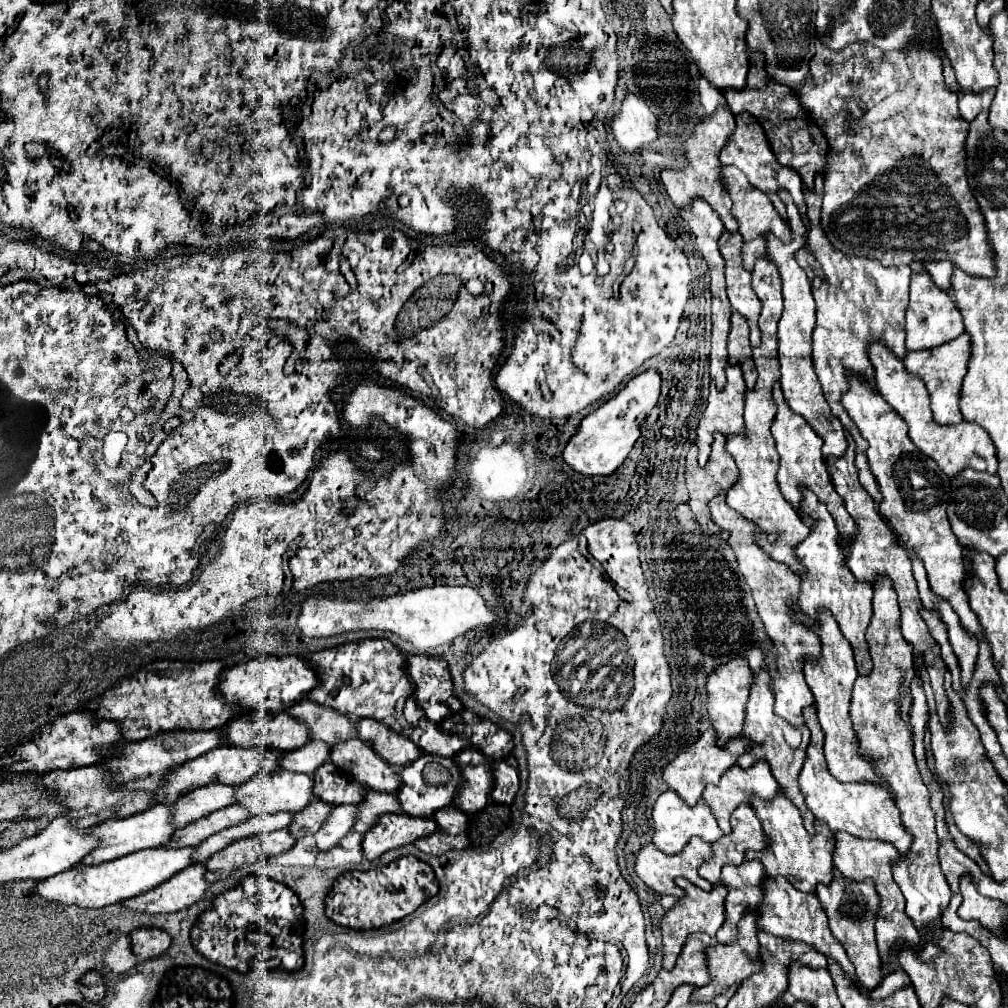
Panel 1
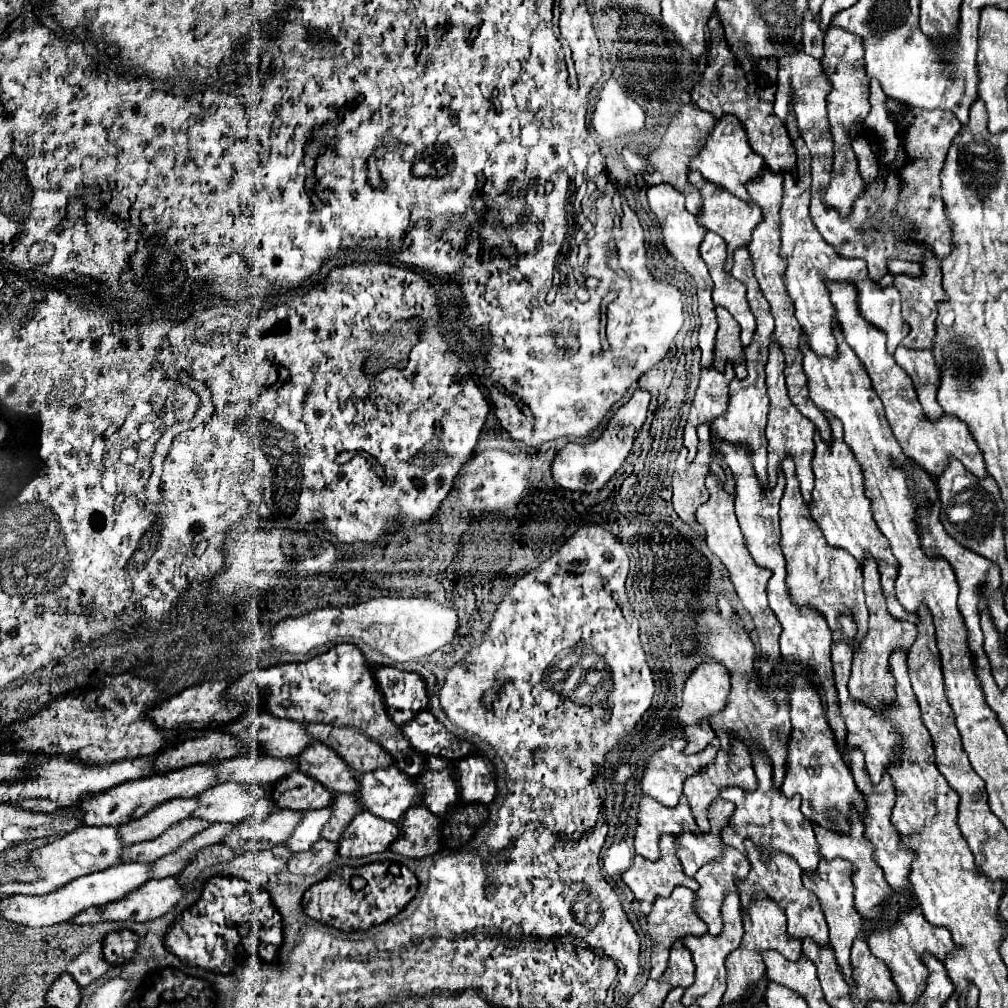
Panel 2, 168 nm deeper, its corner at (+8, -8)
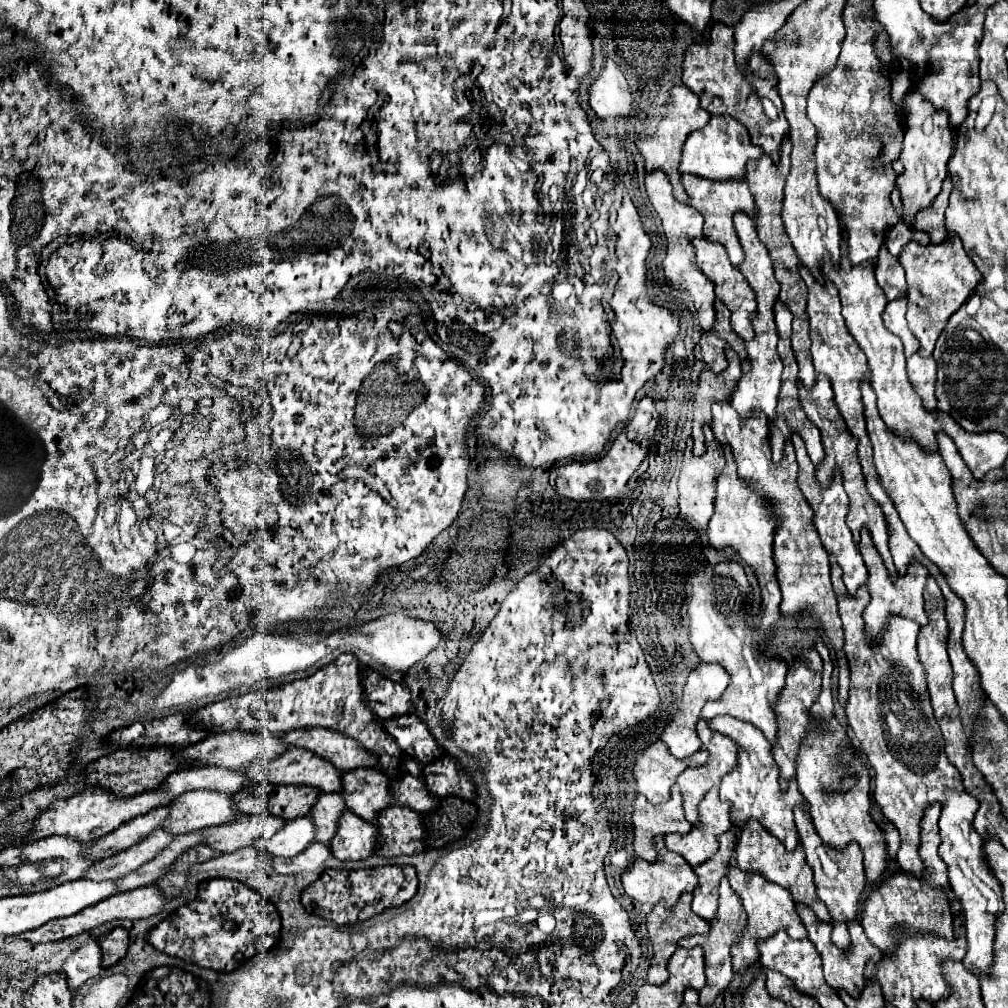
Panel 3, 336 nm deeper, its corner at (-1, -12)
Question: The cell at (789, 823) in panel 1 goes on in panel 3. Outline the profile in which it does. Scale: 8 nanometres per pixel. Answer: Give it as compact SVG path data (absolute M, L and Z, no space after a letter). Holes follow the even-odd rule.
M723 715L723 717L711 719L711 727L715 731L731 737L739 745L737 769L733 769L731 773L727 773L721 779L721 789L719 789L721 801L731 803L731 821L735 825L743 827L747 823L747 819L759 819L759 823L769 833L773 833L787 849L795 849L799 835L797 835L797 829L795 829L795 823L793 823L793 807L803 801L801 791L797 789L795 777L791 777L789 787L785 791L781 791L779 767L777 767L777 763L771 755L771 745L765 739L765 735L761 733L761 729L757 729L755 725L749 725L745 721L735 719L735 717Z

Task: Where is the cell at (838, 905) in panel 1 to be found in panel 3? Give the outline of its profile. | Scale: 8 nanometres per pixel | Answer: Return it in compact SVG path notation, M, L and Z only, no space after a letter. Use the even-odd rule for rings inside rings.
M803 801L801 805L795 805L795 825L801 837L801 845L806 856L806 861L811 865L815 873L815 885L819 899L827 905L829 915L831 915L831 925L833 925L833 941L841 949L849 949L849 931L847 923L857 917L857 907L859 899L863 897L863 891L867 887L865 881L865 869L863 869L863 853L859 845L847 845L845 849L833 849L826 844L819 843L820 837L817 837L813 829L813 821L809 817L809 803ZM817 845L820 845L817 847Z

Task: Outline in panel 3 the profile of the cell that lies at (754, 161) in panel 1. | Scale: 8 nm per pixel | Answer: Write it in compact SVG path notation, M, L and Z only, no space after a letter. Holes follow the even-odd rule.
M713 115L711 121L703 129L689 133L683 145L683 159L681 159L679 171L713 179L713 181L743 179L747 161L759 159L761 155L763 155L763 149L751 143L747 129L739 121L735 121L729 115Z

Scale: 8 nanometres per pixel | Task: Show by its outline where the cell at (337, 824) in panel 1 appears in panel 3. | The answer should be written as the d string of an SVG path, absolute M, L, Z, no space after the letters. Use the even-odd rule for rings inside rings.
M299 817L297 821L287 821L273 837L257 839L253 845L259 851L267 851L277 857L295 857L301 853L315 837L315 825L311 817Z

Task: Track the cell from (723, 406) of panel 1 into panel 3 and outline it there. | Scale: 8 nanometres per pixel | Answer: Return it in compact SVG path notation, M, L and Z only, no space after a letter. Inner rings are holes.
M725 349L727 357L727 369L723 373L711 373L703 371L699 375L699 385L695 393L695 411L693 411L693 441L695 449L693 453L699 457L705 453L705 441L703 441L703 425L711 423L711 405L715 401L727 401L727 397L733 393L737 381L741 379L741 363L733 349Z

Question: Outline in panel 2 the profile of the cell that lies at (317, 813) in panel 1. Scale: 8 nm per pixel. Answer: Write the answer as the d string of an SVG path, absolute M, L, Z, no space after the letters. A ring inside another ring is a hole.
M276 809L272 817L264 821L248 817L236 825L228 837L224 837L224 843L236 851L248 851L246 845L252 845L250 849L272 849L288 841L292 829L296 829L302 817L304 813L296 813L292 809Z

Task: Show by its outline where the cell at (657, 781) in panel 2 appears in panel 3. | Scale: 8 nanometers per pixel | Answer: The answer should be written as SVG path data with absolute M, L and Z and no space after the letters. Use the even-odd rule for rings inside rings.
M655 741L635 757L635 789L637 793L645 795L649 803L659 805L669 799L669 789L675 785L677 775L681 775L689 767L701 767L707 761L709 753L705 749L697 751L693 757L677 759L669 753L663 741Z

